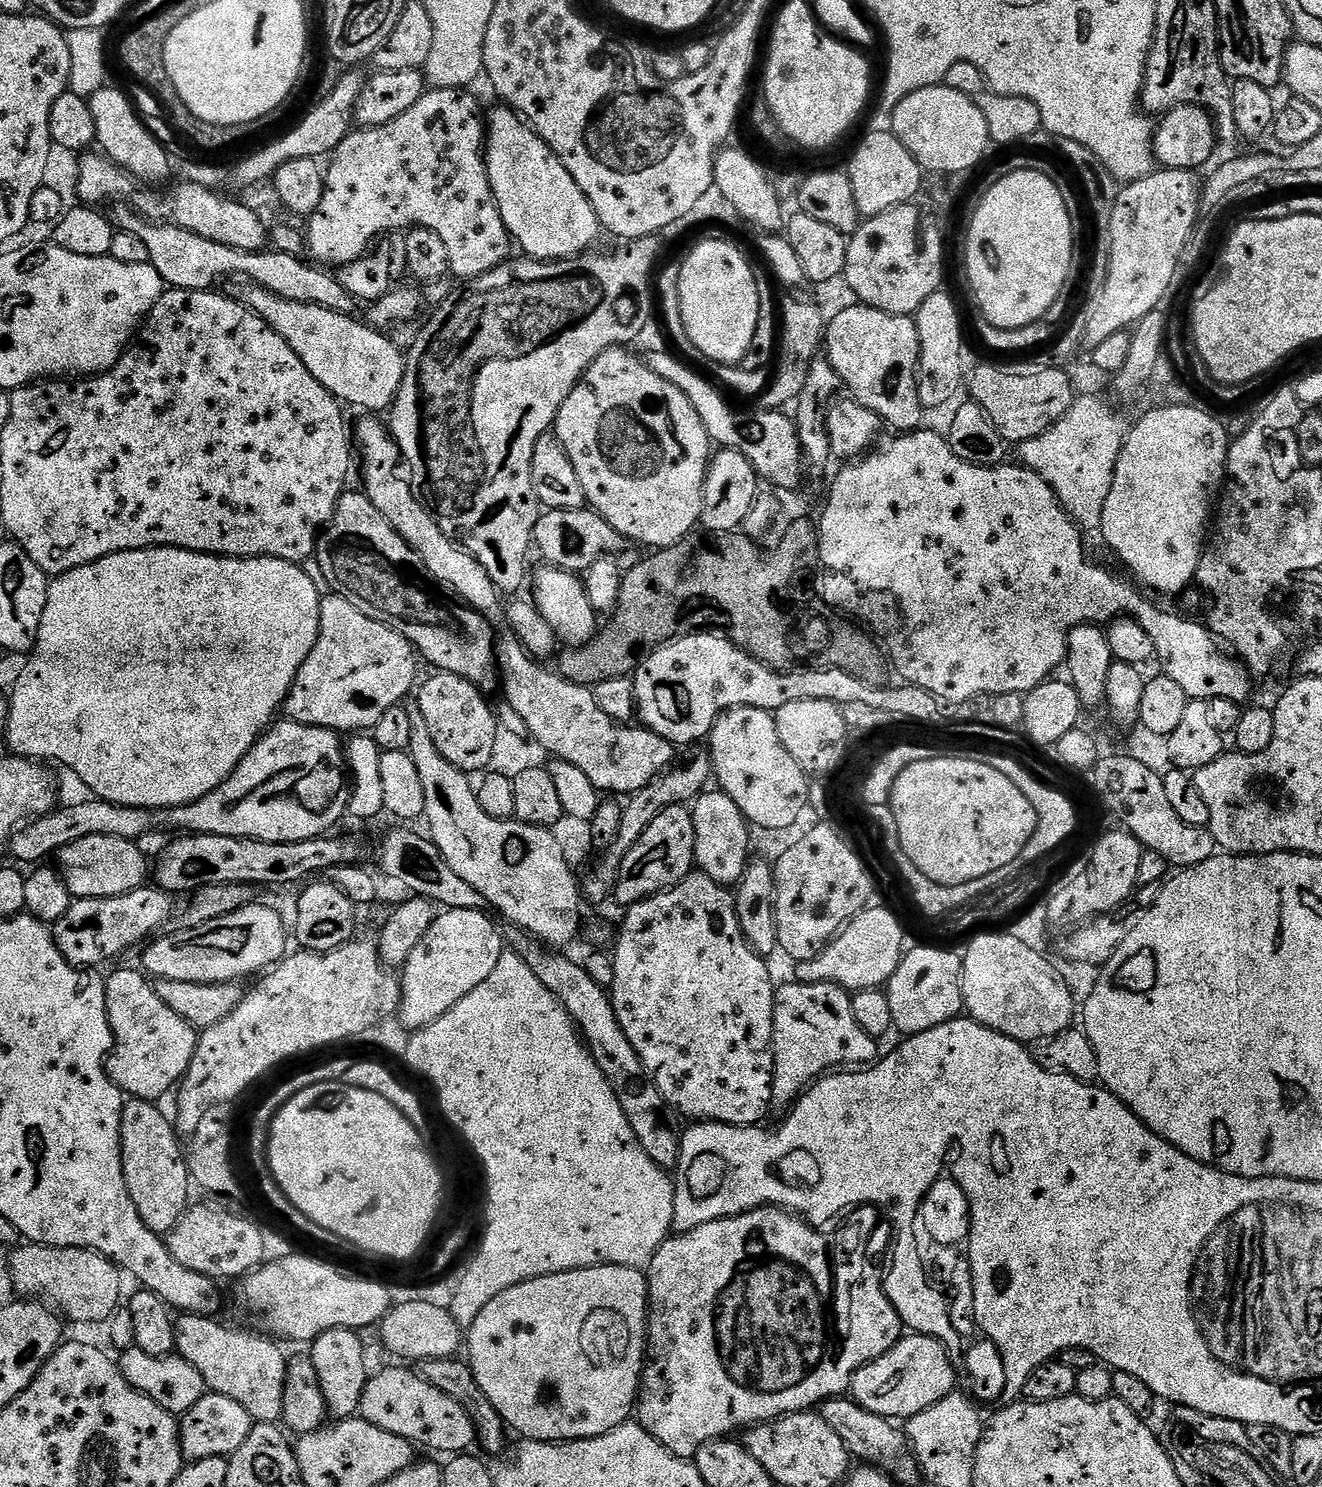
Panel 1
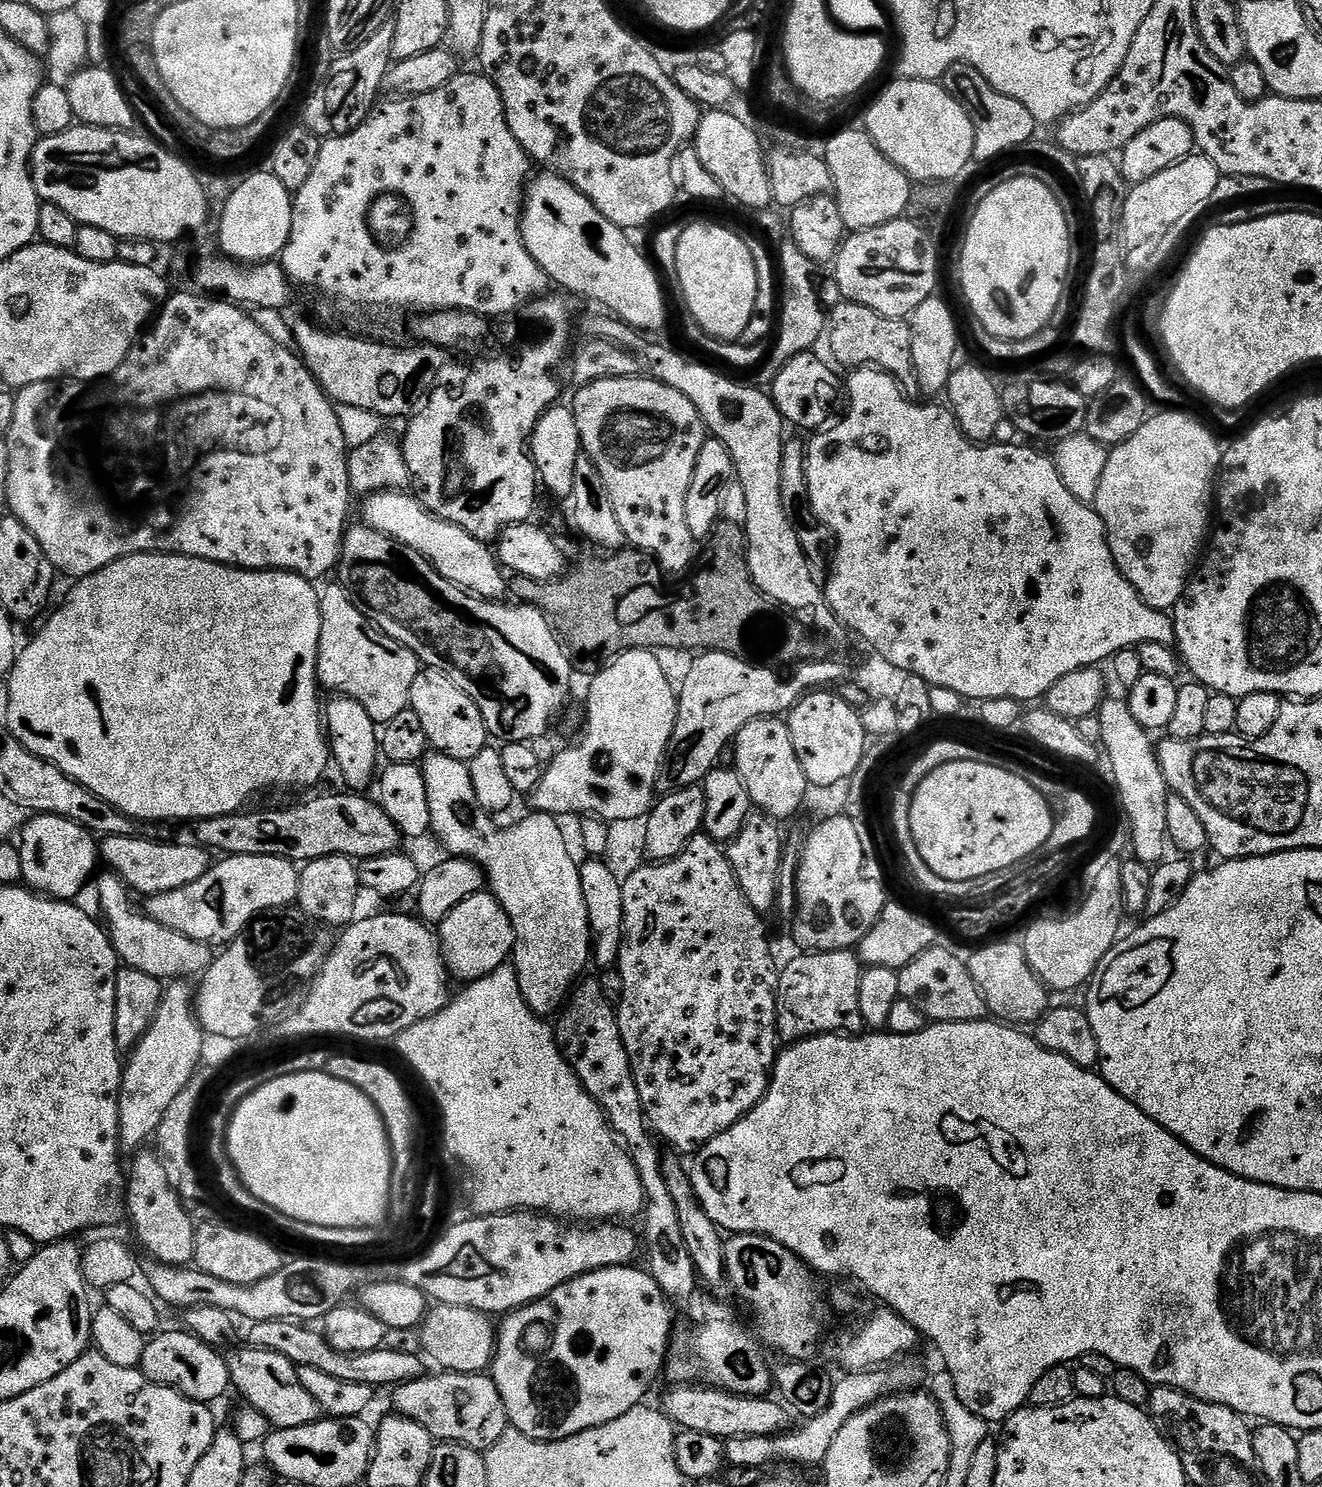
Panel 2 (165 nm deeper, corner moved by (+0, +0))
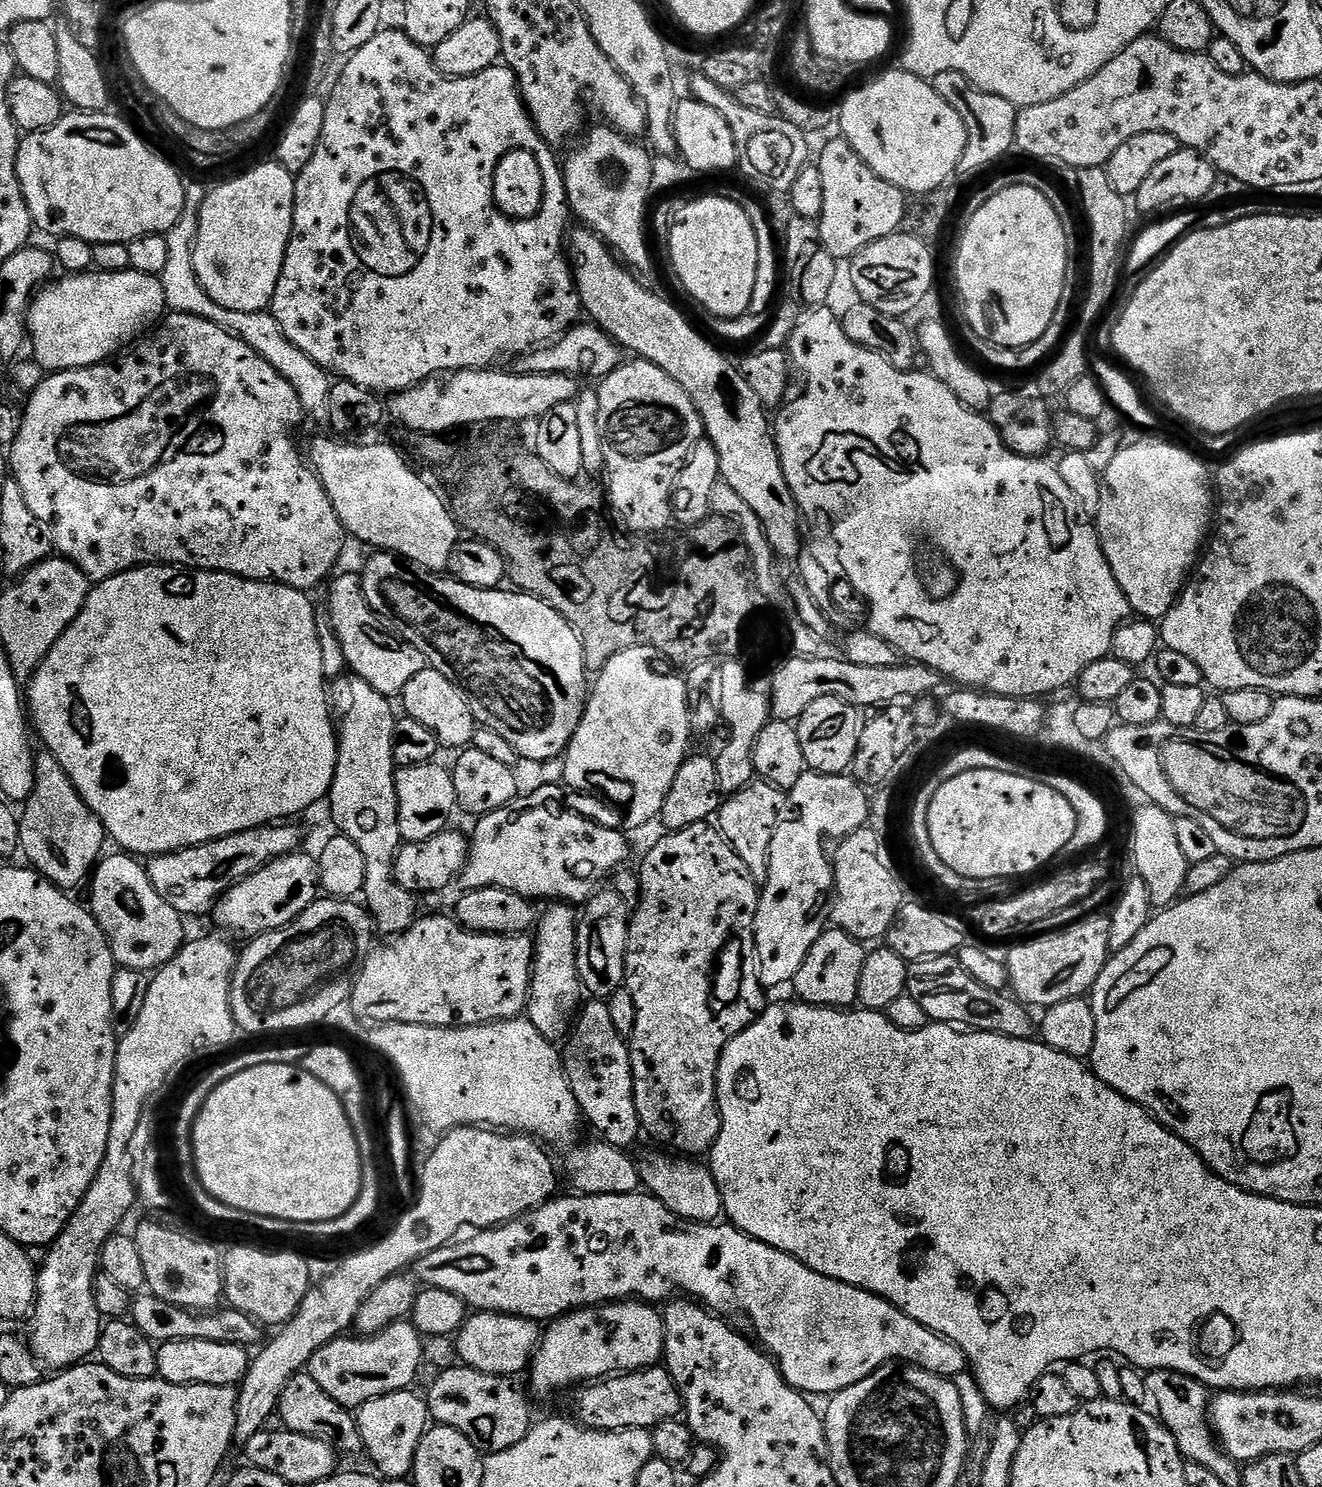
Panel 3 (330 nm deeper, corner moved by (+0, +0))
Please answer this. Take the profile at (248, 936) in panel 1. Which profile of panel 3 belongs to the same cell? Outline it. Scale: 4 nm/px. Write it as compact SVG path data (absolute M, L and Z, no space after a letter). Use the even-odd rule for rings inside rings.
M131 854L105 855L97 863L90 876L92 904L90 911L108 939L117 965L133 968L136 972L155 973L175 958L186 943L185 917L180 915L154 886L148 877L148 869Z

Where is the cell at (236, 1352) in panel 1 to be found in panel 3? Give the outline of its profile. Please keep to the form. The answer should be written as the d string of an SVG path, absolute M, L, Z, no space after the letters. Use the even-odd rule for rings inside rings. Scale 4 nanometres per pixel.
M301 1374L290 1378L280 1395L278 1415L287 1431L324 1440L337 1454L345 1452L346 1455L352 1456L355 1452L364 1452L364 1443L356 1425L355 1415L338 1402L334 1402L334 1398L330 1398L330 1394L326 1394L326 1390L322 1390L322 1386L318 1386L312 1376Z

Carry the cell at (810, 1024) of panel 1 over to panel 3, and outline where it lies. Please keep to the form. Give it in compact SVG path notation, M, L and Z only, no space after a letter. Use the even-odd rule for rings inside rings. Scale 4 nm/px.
M829 927L818 942L810 946L810 954L806 954L802 970L798 970L792 980L791 987L796 988L795 999L819 1008L851 1009L858 1001L858 978L862 978L862 966L867 957L868 952L861 941L855 940L841 928Z

